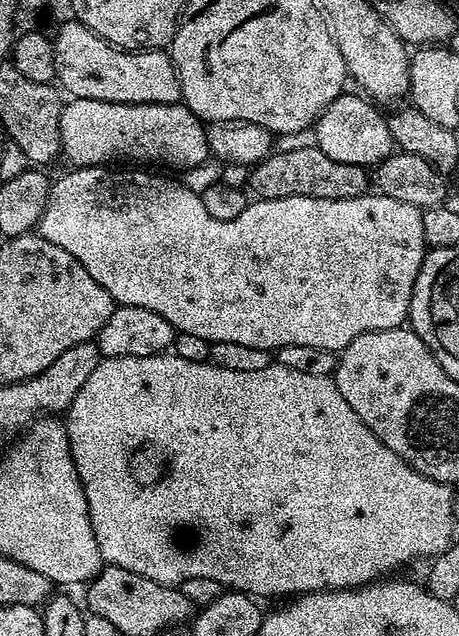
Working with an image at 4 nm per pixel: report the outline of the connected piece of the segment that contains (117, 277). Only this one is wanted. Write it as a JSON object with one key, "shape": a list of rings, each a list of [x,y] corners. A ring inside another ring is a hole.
{"shape":[[[78,166],[69,169],[69,174],[64,174],[60,179],[52,182],[52,187],[48,193],[46,200],[46,208],[40,217],[40,225],[38,233],[40,237],[50,240],[50,244],[58,244],[58,248],[66,248],[66,252],[70,252],[70,256],[74,256],[74,260],[78,260],[78,264],[82,264],[82,268],[86,268],[86,272],[90,272],[90,276],[94,276],[94,280],[98,280],[98,284],[102,284],[102,288],[106,288],[106,292],[110,292],[110,296],[114,301],[122,306],[137,306],[138,308],[150,308],[150,312],[158,312],[158,316],[166,316],[166,320],[170,320],[170,324],[181,334],[189,334],[190,336],[202,336],[202,340],[207,342],[221,342],[222,340],[231,340],[233,344],[246,344],[246,348],[262,348],[269,352],[281,350],[286,344],[306,344],[313,348],[326,348],[327,350],[342,351],[346,348],[346,344],[350,344],[350,340],[354,340],[354,336],[362,336],[362,332],[374,332],[375,330],[389,330],[395,326],[403,327],[408,322],[408,309],[410,308],[410,300],[414,284],[418,278],[418,272],[424,263],[424,255],[426,247],[424,244],[424,236],[422,234],[422,216],[424,210],[414,204],[405,204],[403,200],[390,200],[390,196],[382,196],[375,192],[365,192],[359,194],[357,198],[347,198],[346,200],[318,200],[310,196],[286,196],[285,198],[262,198],[252,200],[247,203],[245,210],[240,216],[234,220],[214,220],[210,213],[206,212],[205,205],[202,204],[199,193],[194,189],[191,190],[184,182],[179,182],[179,177],[169,176],[164,172],[153,172],[148,168],[109,168],[108,166]]]}

